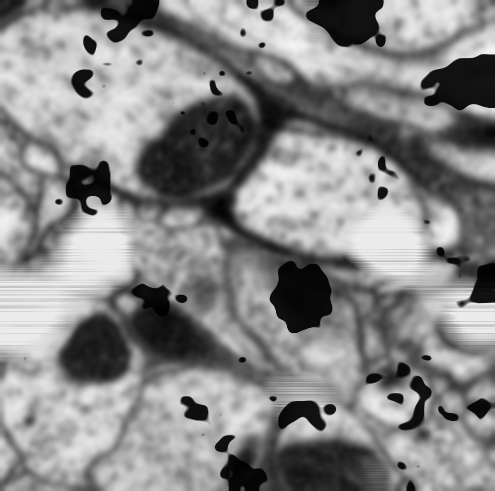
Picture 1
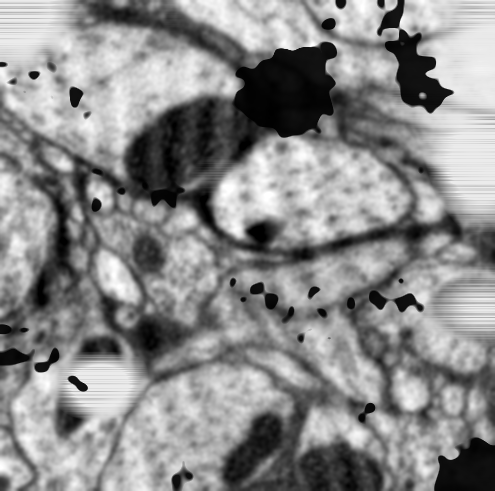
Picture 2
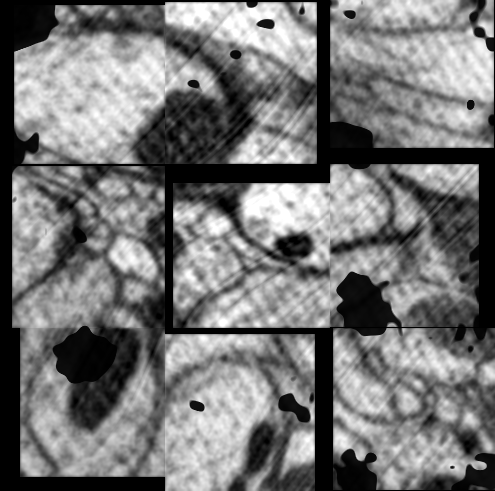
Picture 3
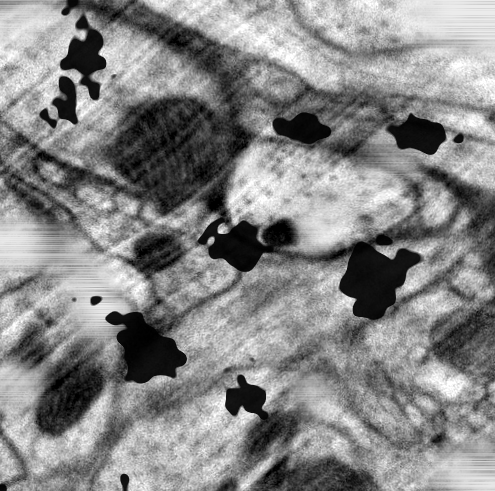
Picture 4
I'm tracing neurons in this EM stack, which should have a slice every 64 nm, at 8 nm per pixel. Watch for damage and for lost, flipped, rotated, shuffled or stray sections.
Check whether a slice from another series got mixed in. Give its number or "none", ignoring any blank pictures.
none

